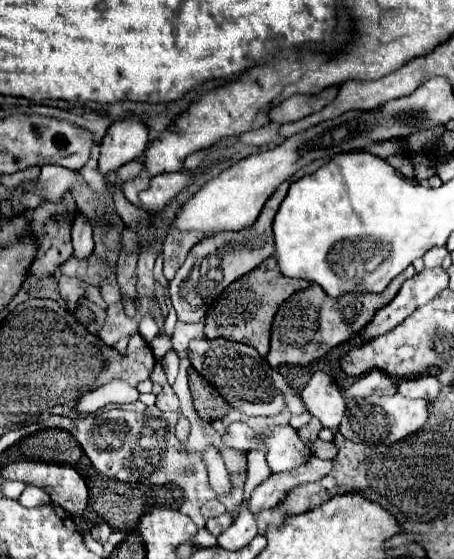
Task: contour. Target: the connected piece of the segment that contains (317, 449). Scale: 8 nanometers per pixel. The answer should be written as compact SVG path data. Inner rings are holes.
M314 441L312 443L312 453L320 459L332 459L336 455L334 443L324 443L324 441Z

